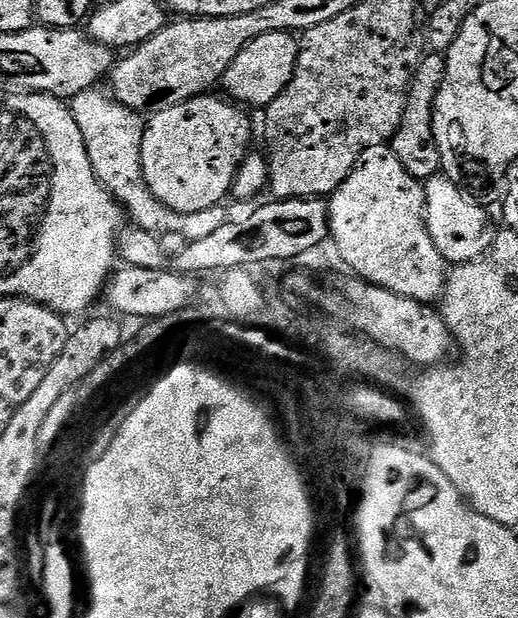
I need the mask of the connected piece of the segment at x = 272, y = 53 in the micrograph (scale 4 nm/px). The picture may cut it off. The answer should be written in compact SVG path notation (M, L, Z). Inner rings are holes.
M292 33L261 34L261 38L249 42L239 51L237 58L233 58L229 70L221 81L221 88L224 88L222 91L240 105L252 104L259 110L266 109L267 105L275 101L277 94L281 94L281 90L285 90L285 86L289 86L297 66L298 53L299 40Z

